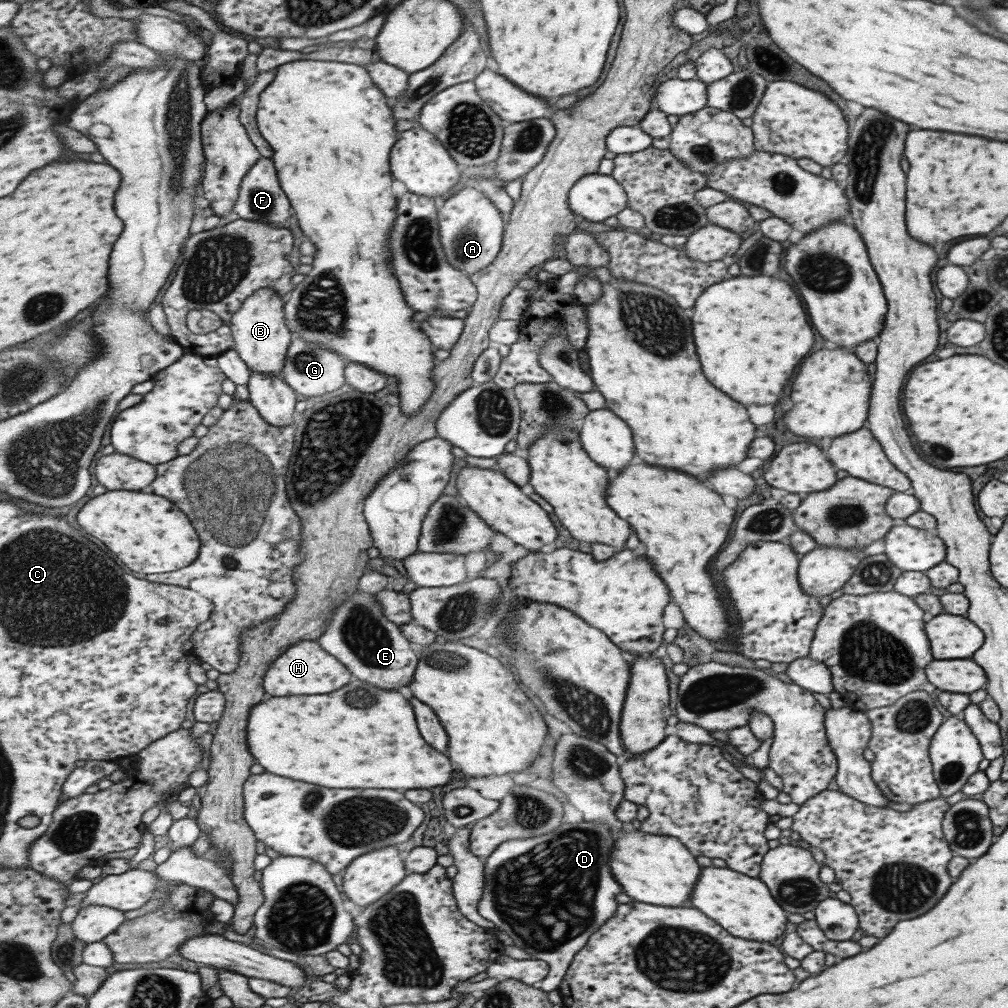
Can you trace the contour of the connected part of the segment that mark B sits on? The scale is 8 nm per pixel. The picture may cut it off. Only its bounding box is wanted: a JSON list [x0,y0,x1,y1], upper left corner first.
[233,290,293,376]

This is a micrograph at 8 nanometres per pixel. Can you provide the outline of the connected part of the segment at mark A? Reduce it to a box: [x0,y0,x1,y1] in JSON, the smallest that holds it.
[440,187,506,275]

